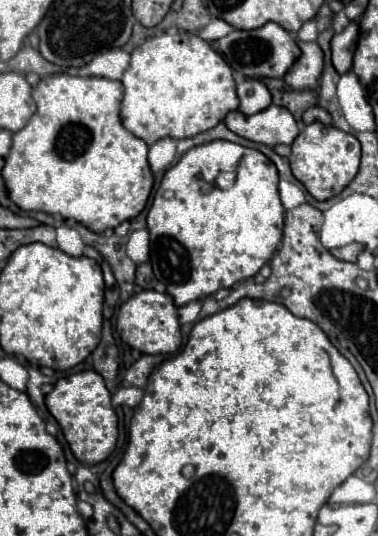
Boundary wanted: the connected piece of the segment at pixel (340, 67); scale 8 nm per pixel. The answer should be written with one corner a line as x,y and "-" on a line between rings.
350,22
342,32
332,36
332,66
338,74
346,74
352,68
352,56
358,44
358,24

